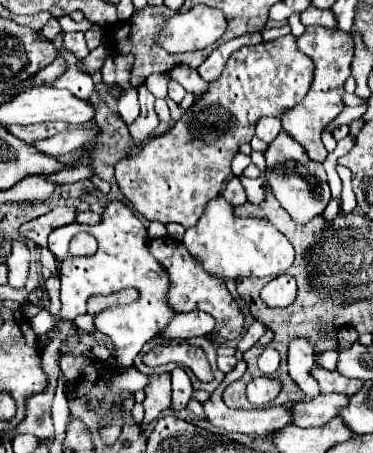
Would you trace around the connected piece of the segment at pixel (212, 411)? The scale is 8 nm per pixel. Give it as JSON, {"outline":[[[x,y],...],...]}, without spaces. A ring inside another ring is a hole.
{"outline":[[[245,360],[237,362],[237,366],[225,374],[225,380],[219,384],[219,388],[211,394],[211,398],[203,404],[205,410],[205,418],[217,426],[223,428],[227,432],[241,432],[241,434],[259,434],[265,436],[273,430],[279,430],[287,424],[291,424],[291,414],[289,414],[289,406],[269,406],[263,410],[235,410],[229,408],[223,402],[223,390],[237,380],[237,376],[243,376],[245,372]]]}

